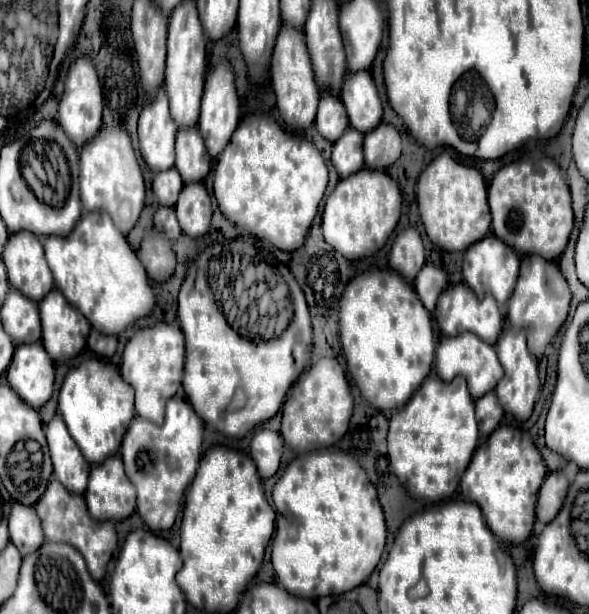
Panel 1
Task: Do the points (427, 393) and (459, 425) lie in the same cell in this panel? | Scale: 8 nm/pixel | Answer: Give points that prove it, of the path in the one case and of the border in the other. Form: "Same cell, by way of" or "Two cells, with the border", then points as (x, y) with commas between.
Same cell, by way of (432, 426)

